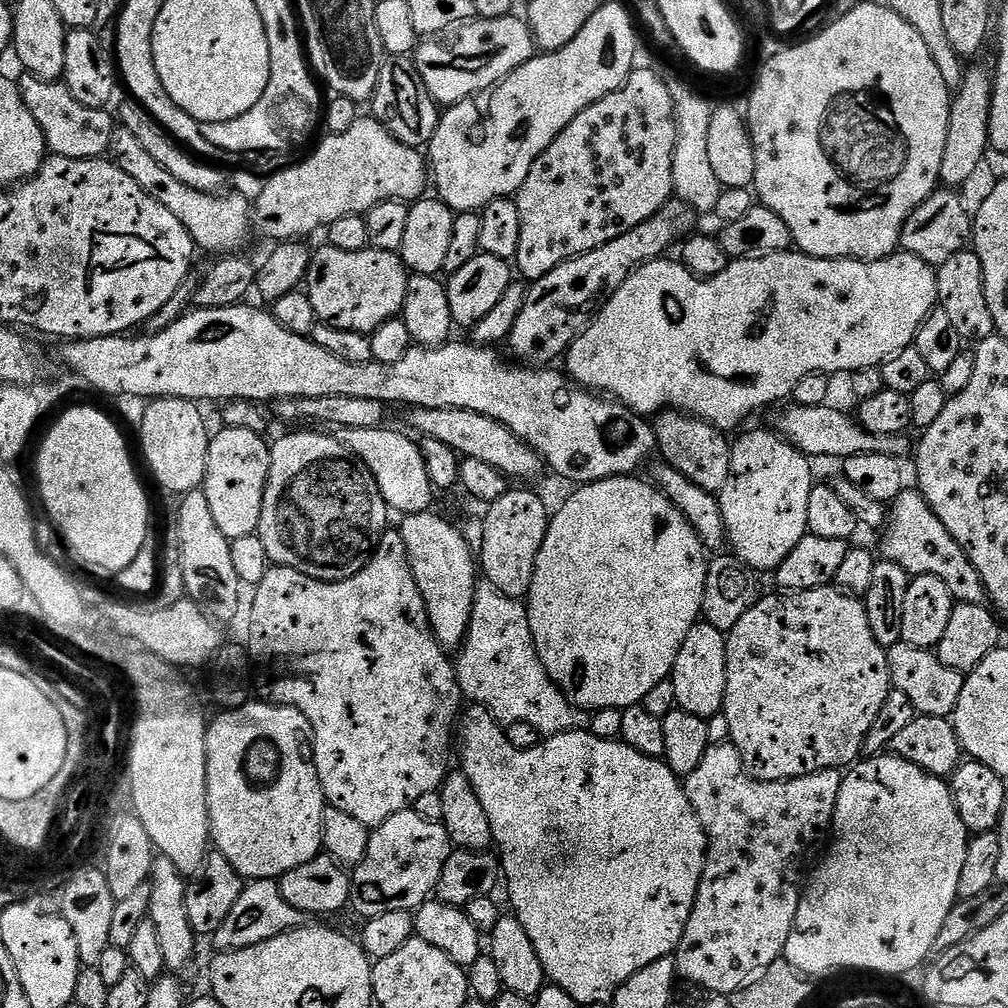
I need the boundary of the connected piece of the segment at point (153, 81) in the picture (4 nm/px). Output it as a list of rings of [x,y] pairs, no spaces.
[[[148,34],[148,38],[114,38],[114,59],[117,63],[121,81],[129,90],[127,92],[133,99],[139,101],[142,106],[154,115],[155,120],[163,126],[167,132],[171,133],[176,140],[188,147],[199,157],[215,160],[221,157],[220,151],[205,138],[203,125],[199,124],[190,114],[182,110],[180,106],[167,94],[166,88],[158,76],[157,67],[154,64],[153,54],[153,34]]]

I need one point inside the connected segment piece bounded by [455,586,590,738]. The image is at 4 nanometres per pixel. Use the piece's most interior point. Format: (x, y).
(507, 678)

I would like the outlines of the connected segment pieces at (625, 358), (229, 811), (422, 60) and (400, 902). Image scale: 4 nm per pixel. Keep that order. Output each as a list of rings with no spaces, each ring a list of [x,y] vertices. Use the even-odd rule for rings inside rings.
[[[789,250],[769,256],[752,256],[748,260],[732,260],[726,266],[726,270],[722,270],[722,274],[707,278],[696,276],[675,259],[668,259],[651,260],[648,264],[643,264],[630,278],[626,278],[626,282],[622,282],[622,286],[605,302],[603,308],[593,316],[592,323],[568,349],[566,372],[577,385],[611,394],[619,403],[634,412],[659,414],[665,410],[679,410],[706,420],[721,430],[729,430],[728,428],[734,427],[735,424],[742,423],[747,416],[752,416],[755,412],[778,403],[779,400],[787,401],[794,386],[798,386],[802,378],[815,372],[851,374],[864,368],[880,368],[884,361],[889,360],[894,354],[915,345],[918,330],[930,313],[938,307],[936,268],[924,262],[922,258],[903,250],[897,250],[885,260],[823,260],[805,256],[799,250]]]
[[[249,702],[241,708],[229,708],[221,711],[216,721],[207,725],[208,737],[206,738],[206,790],[208,791],[208,817],[212,823],[211,843],[215,851],[220,852],[238,870],[238,874],[244,877],[245,881],[254,880],[276,880],[285,876],[294,866],[302,866],[310,862],[314,857],[321,855],[324,846],[324,809],[326,801],[324,791],[318,778],[316,763],[312,760],[312,727],[306,718],[296,708],[283,708],[280,704],[271,702]]]
[[[513,14],[493,20],[477,18],[457,27],[451,35],[444,34],[439,38],[421,39],[414,53],[414,63],[420,72],[422,82],[426,82],[426,90],[430,90],[430,94],[436,99],[437,105],[451,106],[495,88],[510,73],[518,70],[518,66],[530,62],[533,56],[537,55],[537,52],[538,45],[532,36],[532,28],[527,19],[523,15]]]
[[[409,810],[394,814],[386,822],[382,822],[368,837],[366,858],[351,873],[352,899],[351,911],[356,911],[360,918],[371,918],[378,914],[394,914],[395,912],[415,913],[416,909],[427,904],[438,886],[438,878],[442,878],[442,866],[446,866],[448,857],[452,855],[454,845],[448,839],[448,831],[443,823],[426,822],[415,812]]]

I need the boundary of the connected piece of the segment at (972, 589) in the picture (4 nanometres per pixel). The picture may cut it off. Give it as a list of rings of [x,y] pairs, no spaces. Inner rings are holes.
[[[905,490],[901,492],[897,500],[891,501],[888,519],[882,529],[884,541],[880,548],[883,559],[902,566],[902,570],[908,572],[909,577],[934,574],[934,578],[942,578],[946,586],[950,586],[950,594],[953,600],[961,604],[984,604],[986,593],[984,583],[974,570],[970,558],[954,542],[954,534],[942,526],[938,514],[930,510],[926,498],[918,490]]]

